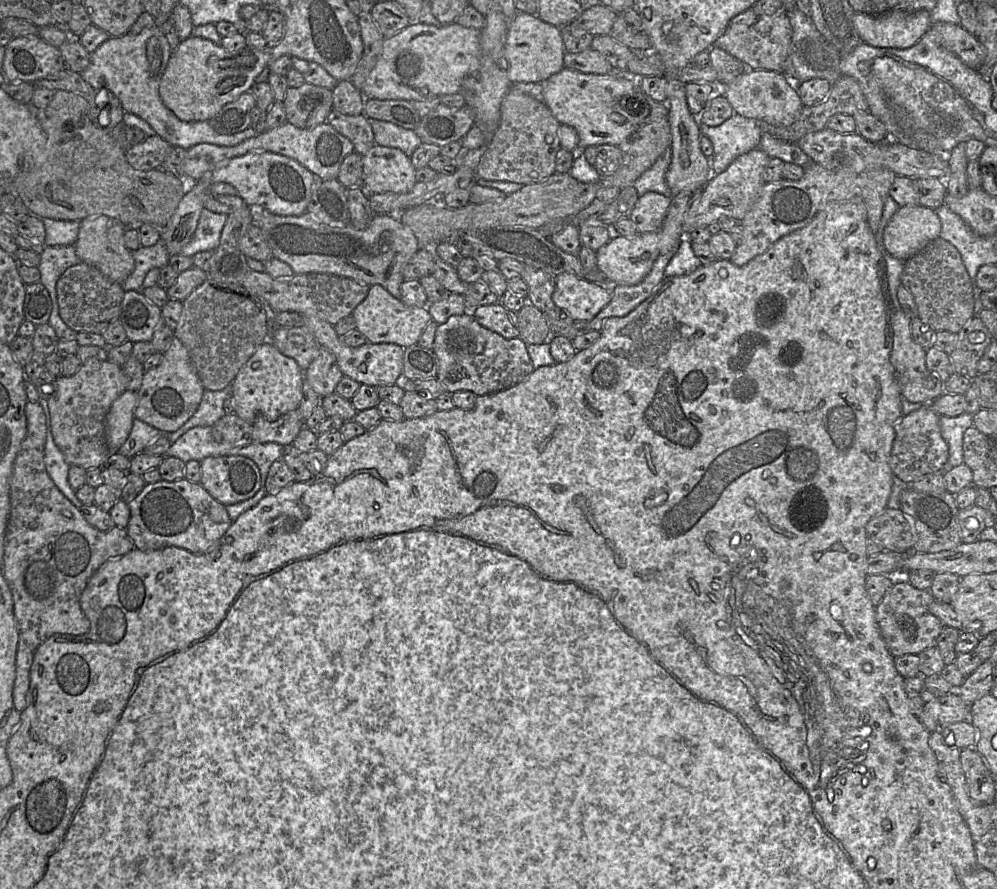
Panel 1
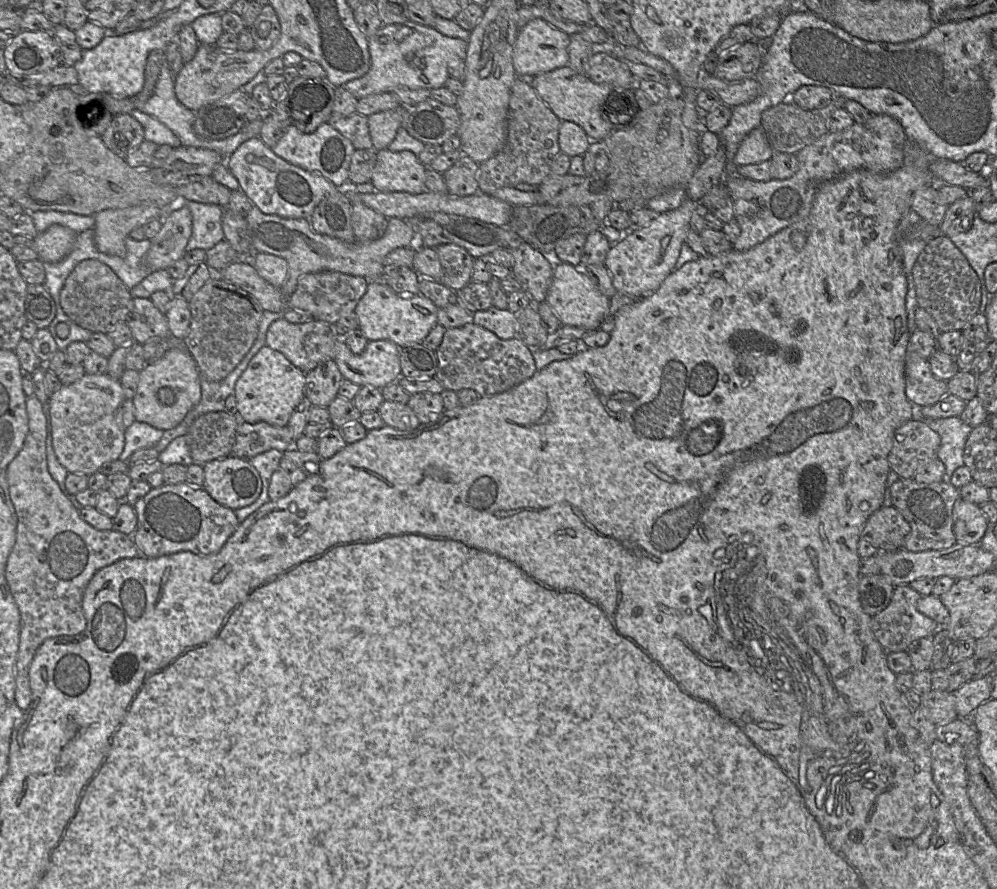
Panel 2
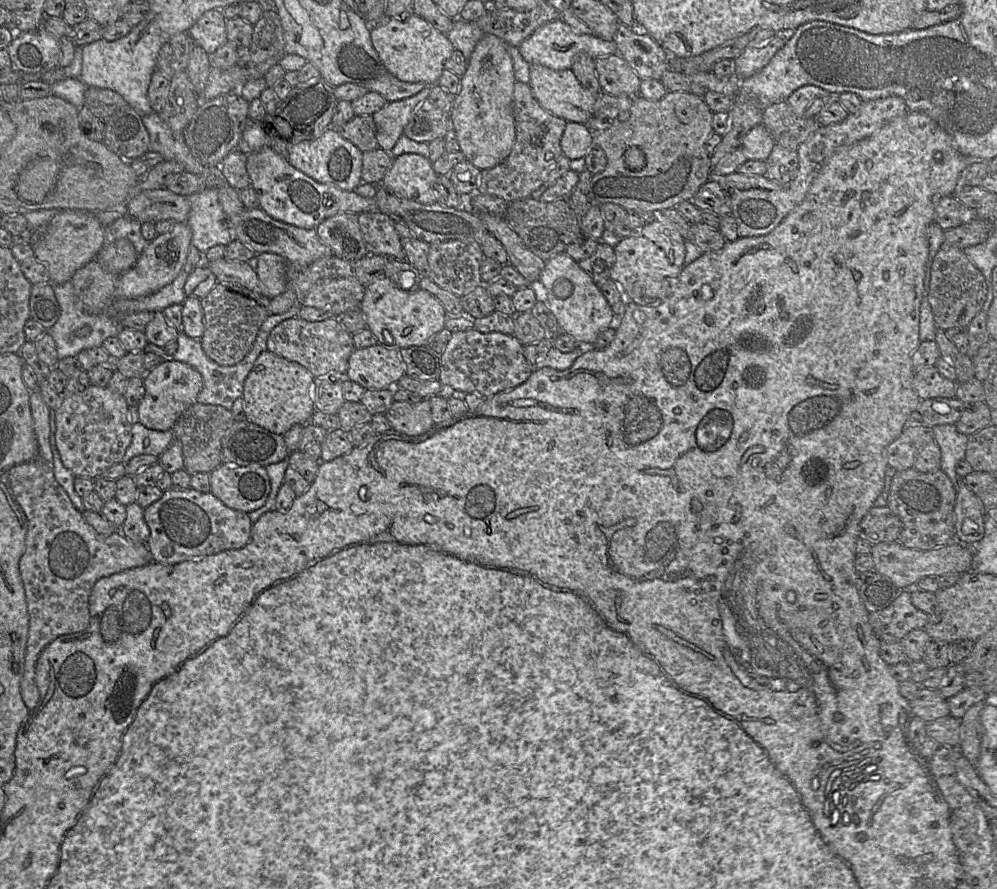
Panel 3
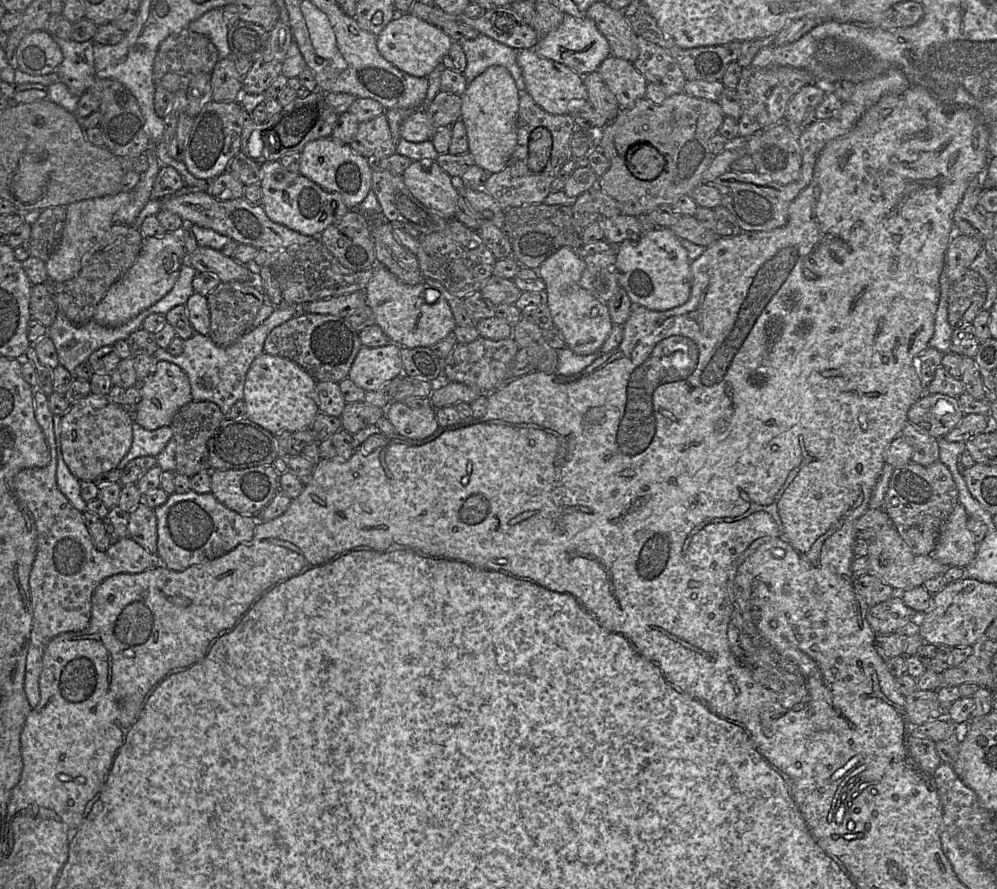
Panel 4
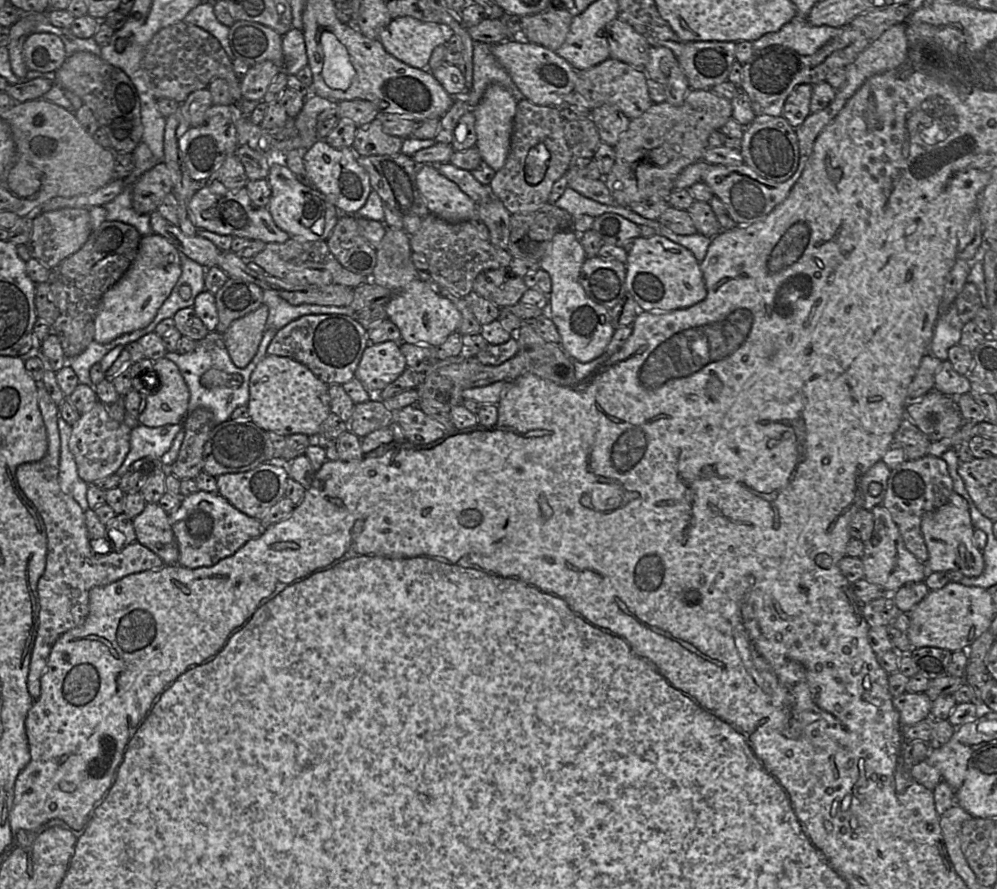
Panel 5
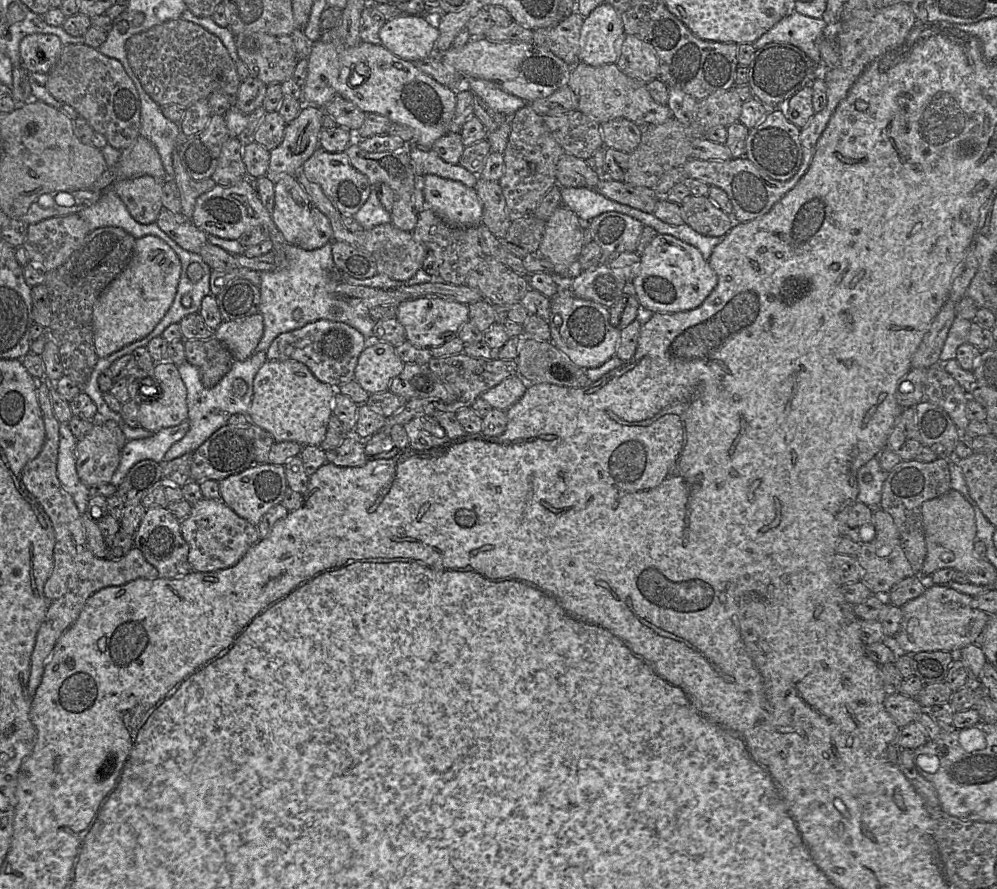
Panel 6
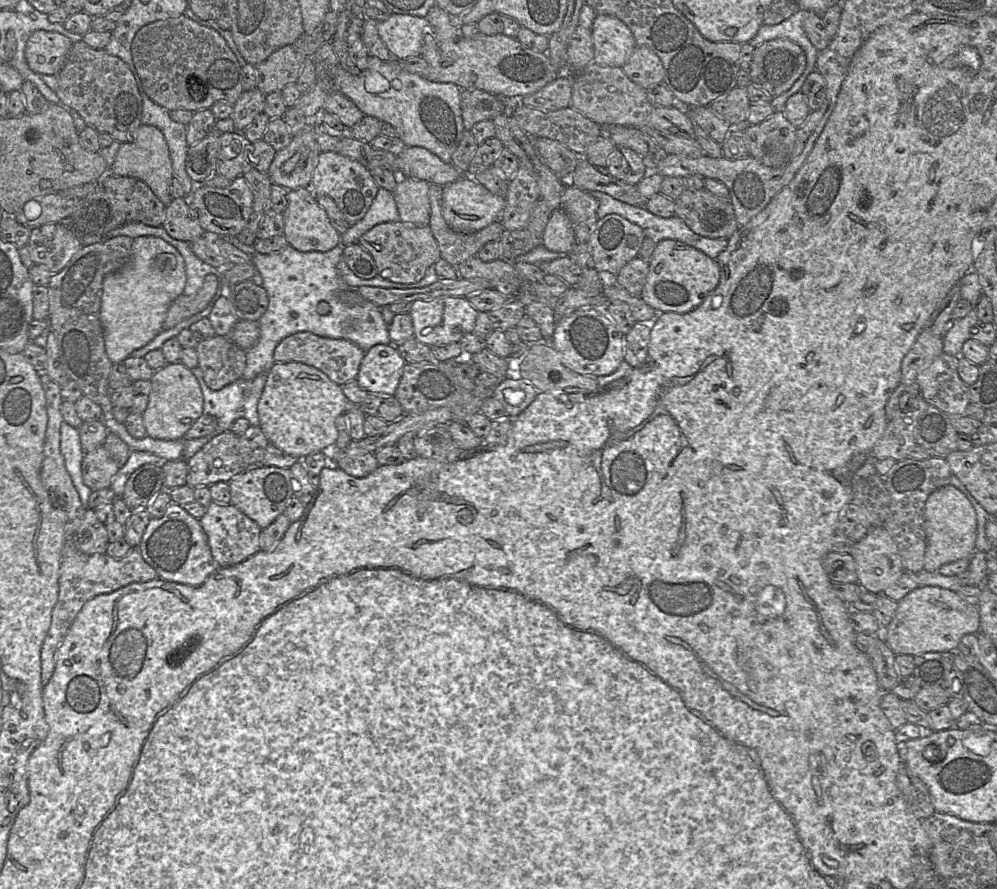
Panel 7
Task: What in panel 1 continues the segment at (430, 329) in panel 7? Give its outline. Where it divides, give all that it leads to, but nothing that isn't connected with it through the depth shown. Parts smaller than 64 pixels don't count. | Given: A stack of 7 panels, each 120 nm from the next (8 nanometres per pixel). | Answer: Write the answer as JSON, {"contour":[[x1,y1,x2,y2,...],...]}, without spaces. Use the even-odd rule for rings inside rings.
{"contour":[[381,285,369,287,367,297,354,309,351,314,360,331,370,343,393,343,403,348,418,344,418,340,432,321,432,316,427,307,407,306,401,299,392,296]]}

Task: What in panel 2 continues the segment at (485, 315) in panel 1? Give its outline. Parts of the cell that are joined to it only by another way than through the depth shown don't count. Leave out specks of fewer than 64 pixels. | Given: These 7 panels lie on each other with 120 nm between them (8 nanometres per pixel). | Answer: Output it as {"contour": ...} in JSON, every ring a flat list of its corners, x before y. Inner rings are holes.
{"contour":[[494,306,472,313,471,321,486,328,501,339,511,339,516,335,516,314,508,309]]}

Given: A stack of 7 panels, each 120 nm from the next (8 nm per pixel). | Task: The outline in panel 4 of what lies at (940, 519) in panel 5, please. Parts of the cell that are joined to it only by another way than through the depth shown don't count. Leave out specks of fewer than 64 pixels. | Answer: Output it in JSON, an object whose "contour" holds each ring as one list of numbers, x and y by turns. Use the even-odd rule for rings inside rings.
{"contour":[[958,503,942,527,932,555,947,567,966,568,975,558,978,544,967,528,969,516]]}

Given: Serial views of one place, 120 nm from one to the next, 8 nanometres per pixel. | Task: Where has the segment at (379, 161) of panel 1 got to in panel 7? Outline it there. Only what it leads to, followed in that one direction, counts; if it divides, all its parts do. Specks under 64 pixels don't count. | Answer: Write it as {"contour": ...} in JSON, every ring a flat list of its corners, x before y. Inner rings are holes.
{"contour":[[468,175,443,186,443,217,461,233,477,232,499,221,505,206,506,198,491,193]]}

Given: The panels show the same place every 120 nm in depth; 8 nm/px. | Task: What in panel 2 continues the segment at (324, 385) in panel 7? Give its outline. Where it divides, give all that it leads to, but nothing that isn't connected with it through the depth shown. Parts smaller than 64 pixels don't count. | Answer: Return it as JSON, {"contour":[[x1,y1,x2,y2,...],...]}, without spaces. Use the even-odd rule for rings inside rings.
{"contour":[[268,346,262,347,235,385,233,395,237,400,240,421,287,426,293,411,305,397,305,380,306,373,293,365,285,355]]}

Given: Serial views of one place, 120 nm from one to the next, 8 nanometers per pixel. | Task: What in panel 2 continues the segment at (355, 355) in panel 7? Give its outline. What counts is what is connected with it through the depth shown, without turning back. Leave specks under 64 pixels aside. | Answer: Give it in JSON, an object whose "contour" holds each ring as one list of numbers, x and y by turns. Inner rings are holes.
{"contour":[[280,318,270,325,266,335,266,345,281,352,293,365,304,373,308,373,321,362,334,360,337,338,334,325,324,321,291,323]]}

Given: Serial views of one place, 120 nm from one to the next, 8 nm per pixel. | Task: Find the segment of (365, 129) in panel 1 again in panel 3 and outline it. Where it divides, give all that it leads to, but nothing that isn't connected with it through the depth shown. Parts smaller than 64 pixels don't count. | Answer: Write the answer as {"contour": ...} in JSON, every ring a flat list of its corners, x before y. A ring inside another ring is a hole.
{"contour":[[355,115,349,122,333,128,362,152,379,148,376,138,376,125,372,115]]}

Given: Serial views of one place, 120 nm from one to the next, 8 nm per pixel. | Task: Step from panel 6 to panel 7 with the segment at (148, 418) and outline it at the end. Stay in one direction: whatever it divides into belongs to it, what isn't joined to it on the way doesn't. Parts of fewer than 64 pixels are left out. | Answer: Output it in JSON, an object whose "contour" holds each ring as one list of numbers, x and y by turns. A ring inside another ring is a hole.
{"contour":[[167,363,155,371,143,424,149,437,161,440,184,438,193,423,203,414,203,395,198,380,191,370,179,363]]}

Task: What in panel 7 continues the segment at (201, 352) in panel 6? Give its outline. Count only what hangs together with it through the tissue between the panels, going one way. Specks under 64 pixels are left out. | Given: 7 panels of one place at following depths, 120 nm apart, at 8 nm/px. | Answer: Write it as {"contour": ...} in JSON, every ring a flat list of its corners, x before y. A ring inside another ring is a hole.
{"contour":[[214,335,212,338,201,340,195,350,198,368,210,389,222,389,242,378,246,366,246,351,228,337]]}

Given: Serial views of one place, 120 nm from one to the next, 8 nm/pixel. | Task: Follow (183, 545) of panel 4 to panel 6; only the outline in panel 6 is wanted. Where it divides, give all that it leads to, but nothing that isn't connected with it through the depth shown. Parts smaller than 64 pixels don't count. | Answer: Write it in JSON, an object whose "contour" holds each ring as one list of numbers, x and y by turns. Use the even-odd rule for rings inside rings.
{"contour":[[202,498,192,504,191,514,181,521,181,533,189,545,192,571,209,572,237,564,261,539,258,527,236,514,221,500]]}

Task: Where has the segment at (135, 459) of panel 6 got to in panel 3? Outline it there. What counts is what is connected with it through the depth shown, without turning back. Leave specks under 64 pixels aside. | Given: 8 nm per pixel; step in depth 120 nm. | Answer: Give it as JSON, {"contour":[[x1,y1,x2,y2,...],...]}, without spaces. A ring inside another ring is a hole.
{"contour":[[140,422,132,424,132,441,123,457,123,464,127,464,133,457,149,454,159,457,173,439,173,430,156,431,148,429]]}

